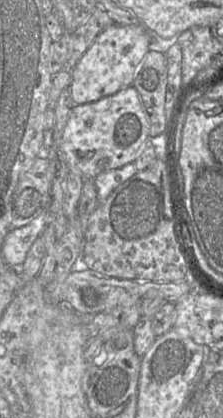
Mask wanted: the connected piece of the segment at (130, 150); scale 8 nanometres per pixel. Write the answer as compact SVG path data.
M129 86L96 102L75 106L69 114L63 131L61 151L68 166L68 172L79 174L84 179L94 179L104 171L118 169L126 164L133 163L149 137L150 122L147 113L138 91Z

